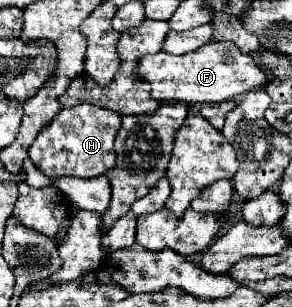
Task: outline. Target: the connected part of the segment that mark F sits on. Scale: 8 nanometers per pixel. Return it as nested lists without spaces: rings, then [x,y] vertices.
[[[210,41],[200,49],[186,55],[156,53],[140,59],[140,77],[150,81],[152,95],[156,101],[182,101],[188,105],[194,103],[220,103],[230,101],[252,89],[262,89],[270,75],[260,67],[252,55],[240,53],[232,41]]]

